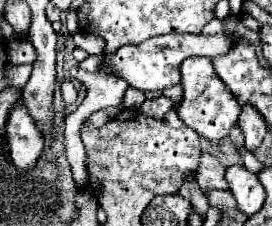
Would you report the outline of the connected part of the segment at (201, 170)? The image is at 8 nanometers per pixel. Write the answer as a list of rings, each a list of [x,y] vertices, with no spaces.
[[[202,153],[200,167],[196,171],[198,185],[200,185],[202,193],[206,193],[210,189],[222,189],[222,191],[226,191],[228,183],[226,183],[224,173],[226,173],[226,167],[222,163],[218,163],[218,159],[214,159],[210,153]]]

